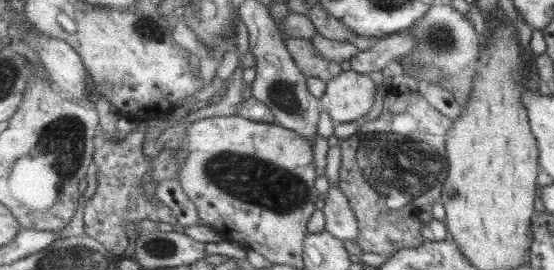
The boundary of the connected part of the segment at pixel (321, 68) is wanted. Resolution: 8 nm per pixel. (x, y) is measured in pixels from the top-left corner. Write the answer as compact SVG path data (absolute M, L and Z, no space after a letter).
M286 37L283 41L294 64L305 77L314 76L326 83L342 71L338 64L328 62L317 54L309 39Z

